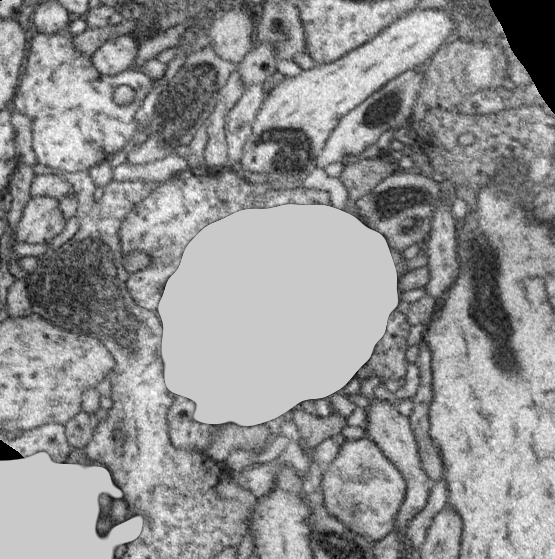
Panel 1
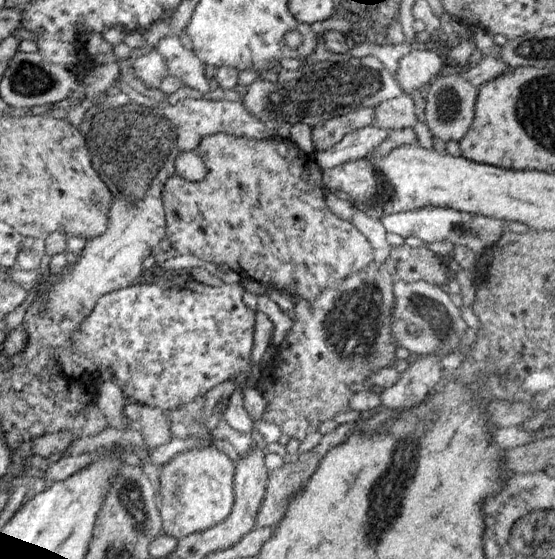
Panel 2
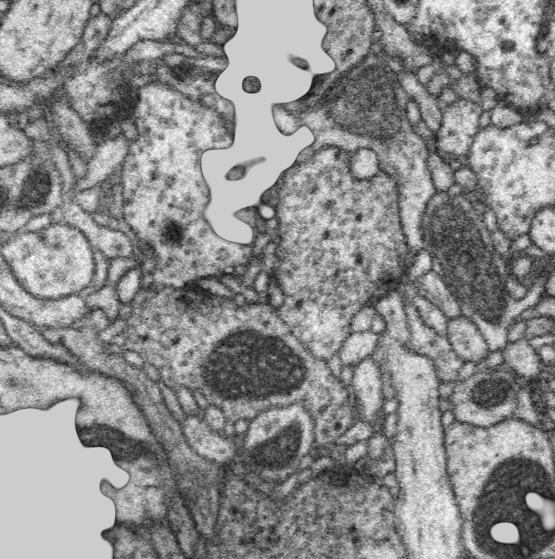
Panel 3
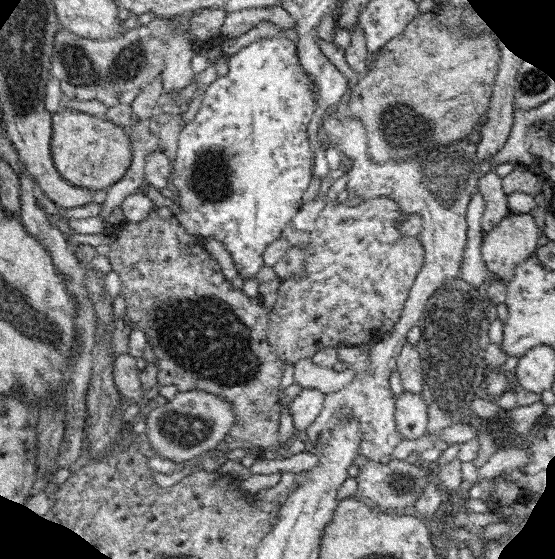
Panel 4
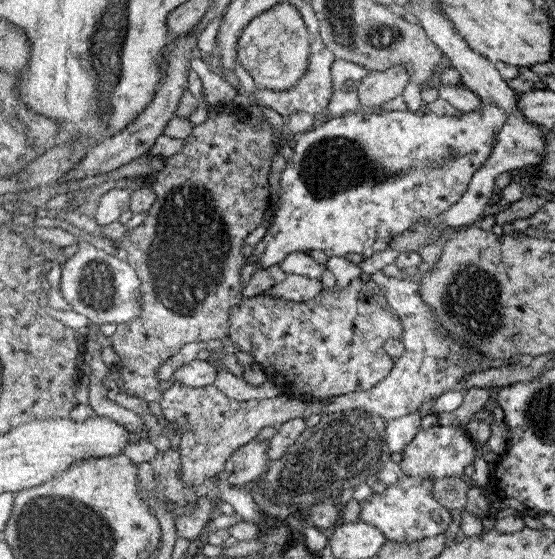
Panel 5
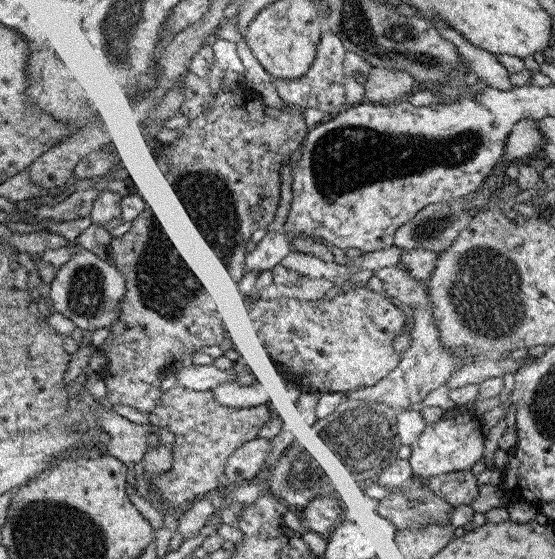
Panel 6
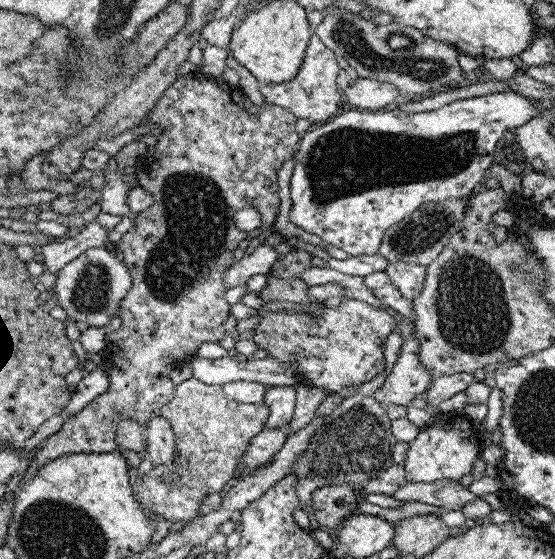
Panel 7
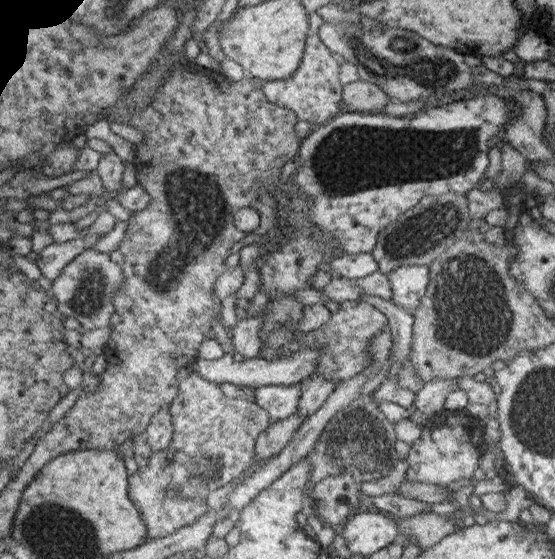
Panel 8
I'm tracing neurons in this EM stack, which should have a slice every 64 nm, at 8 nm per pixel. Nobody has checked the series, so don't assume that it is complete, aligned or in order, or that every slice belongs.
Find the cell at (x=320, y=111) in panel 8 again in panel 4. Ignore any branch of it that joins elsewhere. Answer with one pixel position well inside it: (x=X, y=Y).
(x=144, y=136)

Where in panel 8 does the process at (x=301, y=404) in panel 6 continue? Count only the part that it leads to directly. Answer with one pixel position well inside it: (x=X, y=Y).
(x=316, y=390)

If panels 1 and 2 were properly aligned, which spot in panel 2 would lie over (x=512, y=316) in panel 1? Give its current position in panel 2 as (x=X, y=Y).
(x=421, y=468)

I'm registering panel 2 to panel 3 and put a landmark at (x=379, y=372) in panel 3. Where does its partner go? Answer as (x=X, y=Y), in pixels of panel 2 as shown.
(x=395, y=207)

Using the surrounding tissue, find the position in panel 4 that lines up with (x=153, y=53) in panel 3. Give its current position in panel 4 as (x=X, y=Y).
(x=285, y=21)

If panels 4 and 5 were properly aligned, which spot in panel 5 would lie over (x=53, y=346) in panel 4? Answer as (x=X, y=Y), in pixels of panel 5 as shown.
(x=95, y=133)

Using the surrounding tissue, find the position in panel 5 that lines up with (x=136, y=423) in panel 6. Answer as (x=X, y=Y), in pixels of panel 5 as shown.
(x=143, y=418)

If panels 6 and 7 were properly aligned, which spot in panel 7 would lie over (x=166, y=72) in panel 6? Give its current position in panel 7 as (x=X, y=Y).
(x=154, y=80)

